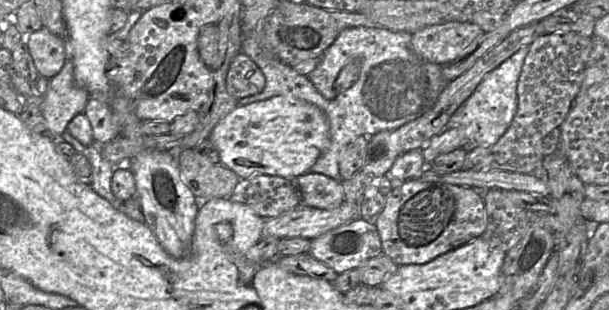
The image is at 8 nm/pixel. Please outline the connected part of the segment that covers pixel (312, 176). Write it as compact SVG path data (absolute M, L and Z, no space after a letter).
M304 173L296 178L300 192L300 203L319 209L335 209L344 201L340 180L320 173Z

